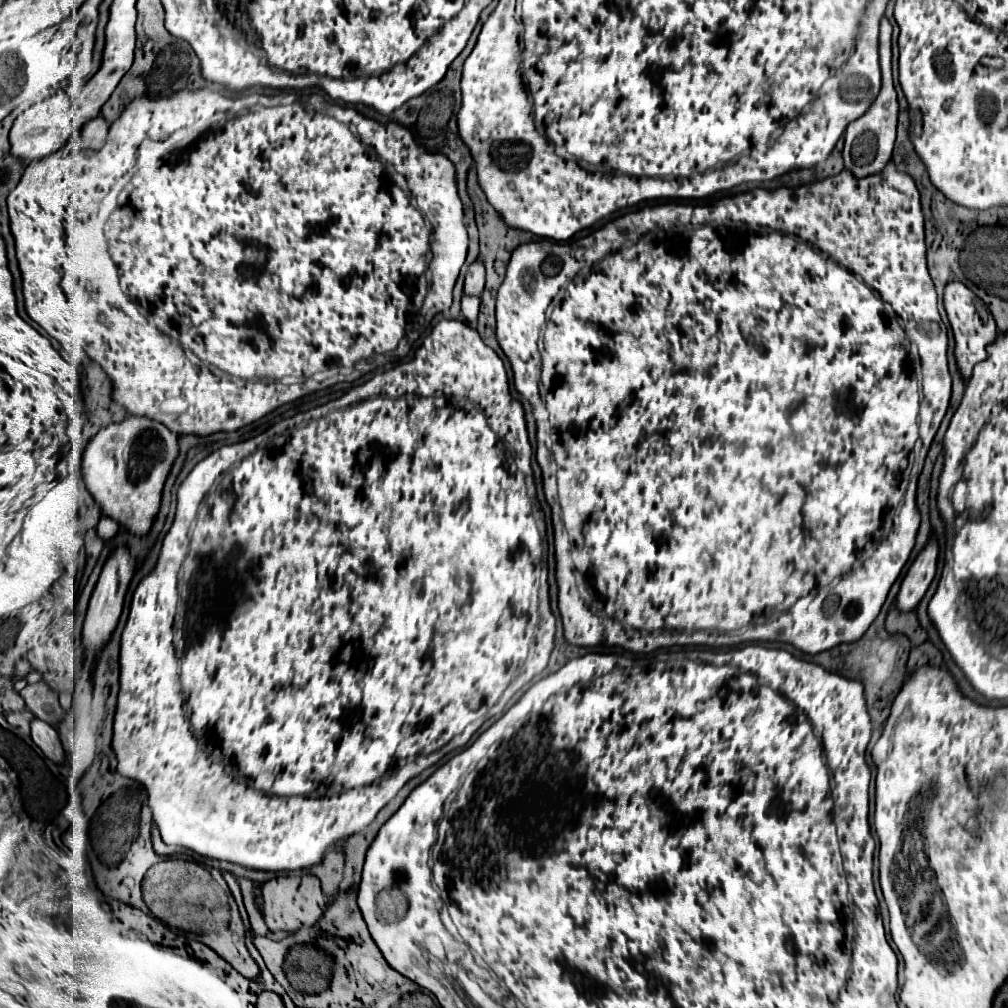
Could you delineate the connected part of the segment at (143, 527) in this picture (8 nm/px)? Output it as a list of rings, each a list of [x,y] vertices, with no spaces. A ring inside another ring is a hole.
[[[126,416],[122,422],[102,428],[90,440],[82,458],[82,476],[84,476],[86,490],[102,508],[104,516],[116,520],[134,536],[146,536],[152,528],[156,514],[160,512],[162,488],[176,458],[178,458],[178,436],[174,436],[164,424],[158,424],[148,418],[140,418],[140,416]]]

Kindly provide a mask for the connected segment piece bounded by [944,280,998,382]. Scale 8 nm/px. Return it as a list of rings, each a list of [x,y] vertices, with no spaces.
[[[950,280],[946,284],[946,288],[944,288],[944,308],[946,308],[948,322],[950,322],[952,332],[954,332],[956,366],[958,366],[958,372],[960,372],[962,380],[968,382],[970,376],[972,376],[972,368],[988,358],[986,346],[992,344],[996,340],[996,336],[998,336],[996,322],[994,322],[994,316],[990,314],[988,306],[972,290],[968,290],[958,280]]]

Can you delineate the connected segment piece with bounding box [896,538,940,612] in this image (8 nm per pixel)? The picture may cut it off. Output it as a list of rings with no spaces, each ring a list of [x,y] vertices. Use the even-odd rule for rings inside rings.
[[[930,538],[928,544],[924,546],[924,550],[914,560],[914,564],[908,568],[908,572],[902,580],[900,592],[898,592],[898,600],[896,600],[896,606],[900,610],[904,610],[904,612],[914,610],[918,606],[918,602],[922,600],[922,596],[926,594],[926,590],[936,574],[938,552],[940,552],[940,546],[938,546],[936,538]]]

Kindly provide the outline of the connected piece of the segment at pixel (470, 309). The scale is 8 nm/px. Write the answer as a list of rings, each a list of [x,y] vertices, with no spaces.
[[[462,296],[462,316],[470,322],[476,322],[478,318],[478,306],[480,306],[480,298],[478,296]]]

